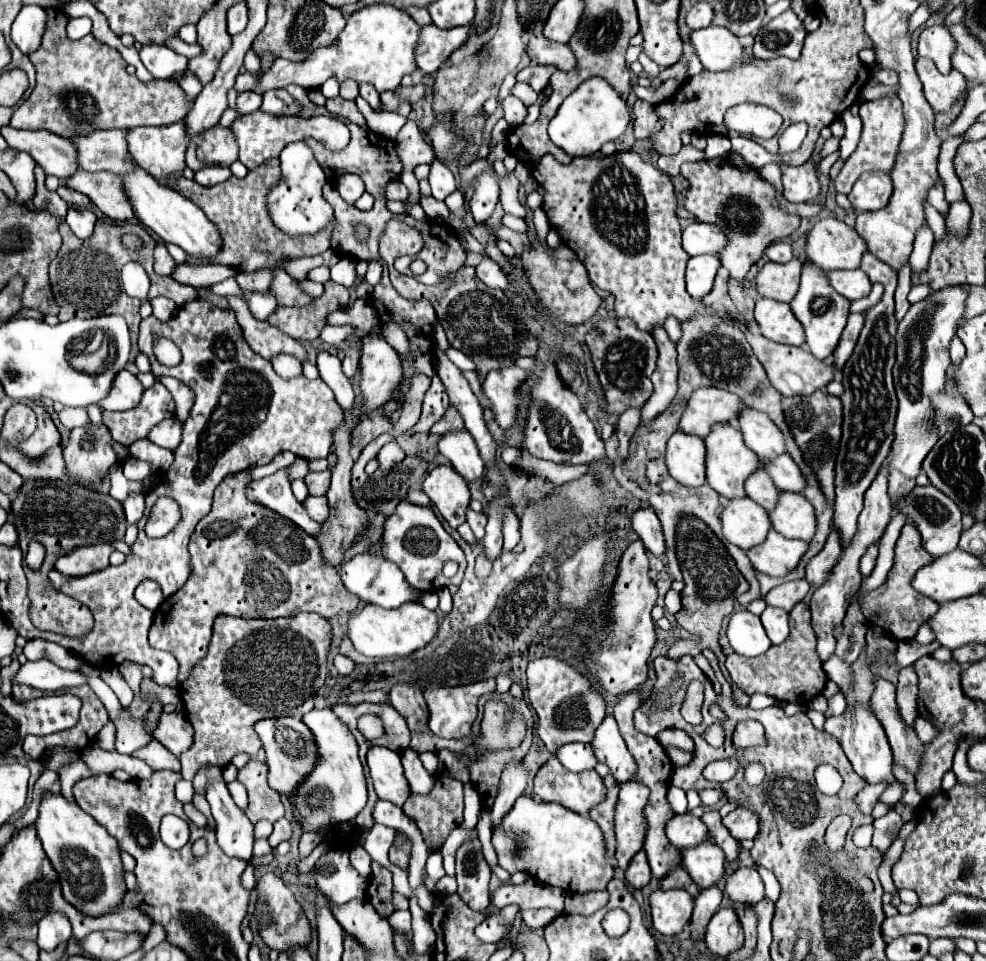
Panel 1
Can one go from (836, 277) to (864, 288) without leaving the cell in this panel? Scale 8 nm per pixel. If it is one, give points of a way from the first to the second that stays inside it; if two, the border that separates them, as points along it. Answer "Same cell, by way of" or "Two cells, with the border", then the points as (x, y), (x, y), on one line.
Same cell, by way of (850, 280)

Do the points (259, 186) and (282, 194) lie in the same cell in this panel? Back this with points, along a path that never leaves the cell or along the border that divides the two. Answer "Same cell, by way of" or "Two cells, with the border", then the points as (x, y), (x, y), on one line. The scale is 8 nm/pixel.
Two cells, with the border (279, 158), (281, 178), (277, 186), (273, 187), (267, 195), (267, 207), (276, 227), (279, 227), (284, 233), (297, 236), (314, 235), (328, 224)

